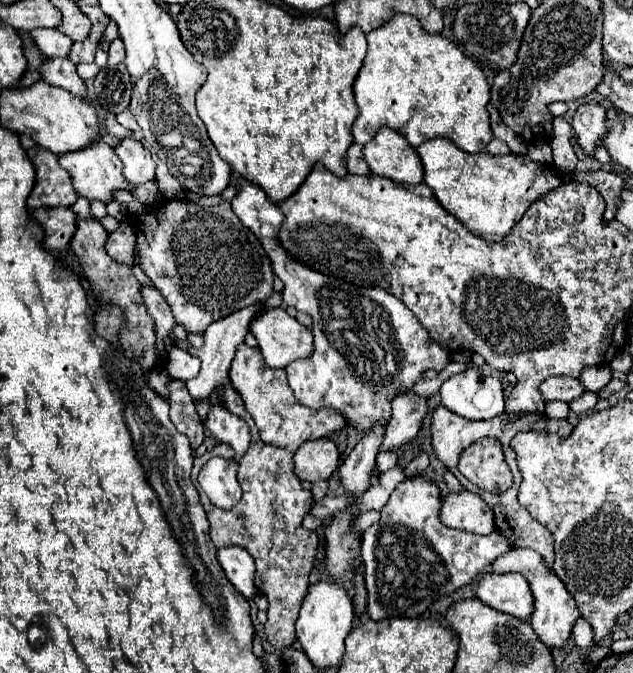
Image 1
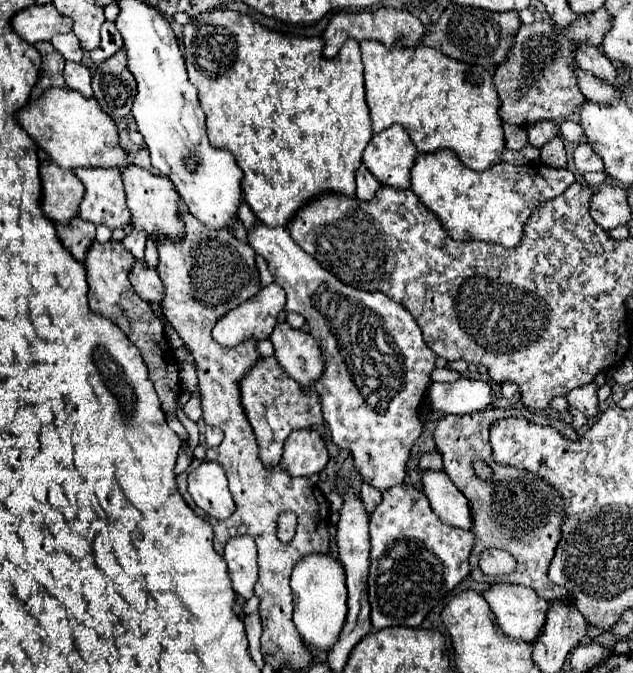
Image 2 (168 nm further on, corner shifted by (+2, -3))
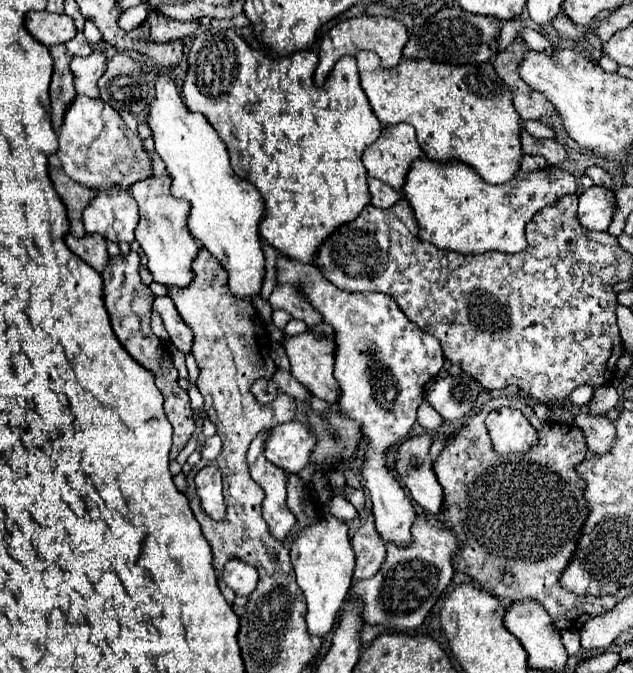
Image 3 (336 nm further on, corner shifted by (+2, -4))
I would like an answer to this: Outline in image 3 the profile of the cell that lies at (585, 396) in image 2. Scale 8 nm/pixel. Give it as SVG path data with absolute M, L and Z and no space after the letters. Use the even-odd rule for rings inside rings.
M582 412L576 416L574 426L578 426L584 436L588 450L596 456L602 456L610 452L612 440L616 438L616 426L606 416L592 416L588 412Z

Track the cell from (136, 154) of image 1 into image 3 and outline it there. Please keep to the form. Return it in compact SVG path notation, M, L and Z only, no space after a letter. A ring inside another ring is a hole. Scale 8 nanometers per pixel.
M148 178L132 184L130 188L134 200L140 208L140 224L136 228L136 242L144 250L148 258L148 272L152 274L154 282L170 288L188 288L194 280L192 262L198 254L198 244L188 230L188 216L190 204L188 200L178 200L170 192L170 178Z

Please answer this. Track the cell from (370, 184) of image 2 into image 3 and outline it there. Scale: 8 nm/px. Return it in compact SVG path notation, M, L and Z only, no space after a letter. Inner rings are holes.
M368 178L368 188L370 188L370 194L372 194L372 204L376 208L392 208L402 196L400 192L392 190L390 186L386 186L384 182L380 180L374 180L374 178Z

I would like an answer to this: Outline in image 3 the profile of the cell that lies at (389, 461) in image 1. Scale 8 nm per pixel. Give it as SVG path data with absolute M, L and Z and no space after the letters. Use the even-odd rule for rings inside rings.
M280 256L276 262L276 272L278 272L278 282L282 284L296 284L304 296L312 302L312 306L322 312L324 322L332 324L332 328L336 330L336 368L334 368L334 376L340 382L342 388L342 396L338 400L338 408L342 410L344 416L358 420L362 424L364 430L364 440L368 442L366 446L366 462L362 464L362 478L364 478L364 488L370 492L370 502L372 502L372 512L374 512L374 524L376 524L376 532L378 536L384 540L384 544L394 544L394 546L406 546L412 544L412 524L416 518L416 510L410 502L410 498L406 496L406 492L402 490L402 486L398 484L398 480L394 478L394 472L390 468L386 468L384 456L386 452L396 446L400 440L408 438L412 424L416 422L416 410L422 404L422 392L424 392L424 384L428 380L432 380L440 368L444 366L444 356L442 356L442 348L440 342L420 330L416 324L412 324L404 312L400 310L400 306L384 294L360 294L360 292L346 292L336 288L334 284L330 284L328 280L324 280L324 276L318 272L316 266L306 266L302 262L294 262L288 260L286 256Z

